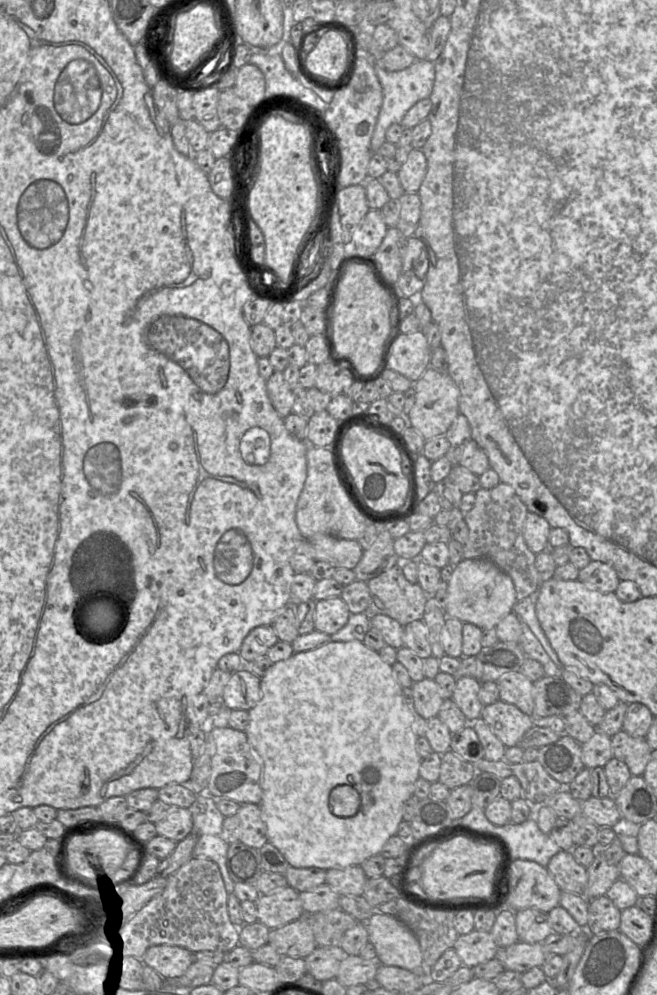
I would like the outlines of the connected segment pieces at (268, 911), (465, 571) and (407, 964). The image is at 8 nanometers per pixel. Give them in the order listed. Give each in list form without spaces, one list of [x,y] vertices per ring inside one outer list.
[[[286,885],[257,899],[257,919],[269,929],[275,929],[303,917],[299,892]]]
[[[462,559],[448,581],[445,613],[449,618],[472,623],[483,630],[495,629],[501,619],[513,612],[516,603],[515,586],[507,573],[485,559]]]
[[[374,910],[365,925],[380,965],[395,965],[423,974],[421,946],[404,923],[392,915]]]

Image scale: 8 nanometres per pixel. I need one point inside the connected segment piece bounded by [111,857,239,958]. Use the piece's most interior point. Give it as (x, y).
(191, 912)

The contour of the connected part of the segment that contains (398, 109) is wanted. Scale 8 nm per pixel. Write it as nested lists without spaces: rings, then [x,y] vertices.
[[[427,59],[416,60],[410,67],[396,72],[386,71],[382,65],[373,66],[383,92],[382,106],[370,142],[370,149],[375,153],[386,142],[388,128],[393,124],[401,124],[406,113],[417,102],[430,97],[435,79],[435,67],[434,62]]]

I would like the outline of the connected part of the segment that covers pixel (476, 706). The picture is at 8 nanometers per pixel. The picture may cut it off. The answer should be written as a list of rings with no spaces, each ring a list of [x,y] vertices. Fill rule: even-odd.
[[[457,677],[451,699],[464,713],[468,722],[474,722],[481,717],[484,707],[479,699],[481,682],[474,677]]]

